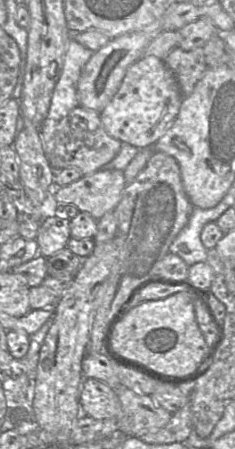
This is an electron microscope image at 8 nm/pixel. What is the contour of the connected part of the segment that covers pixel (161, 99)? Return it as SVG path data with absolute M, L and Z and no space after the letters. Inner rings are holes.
M142 56L127 68L117 92L99 112L100 119L105 131L122 143L138 149L152 147L173 124L182 101L177 81L163 59Z

